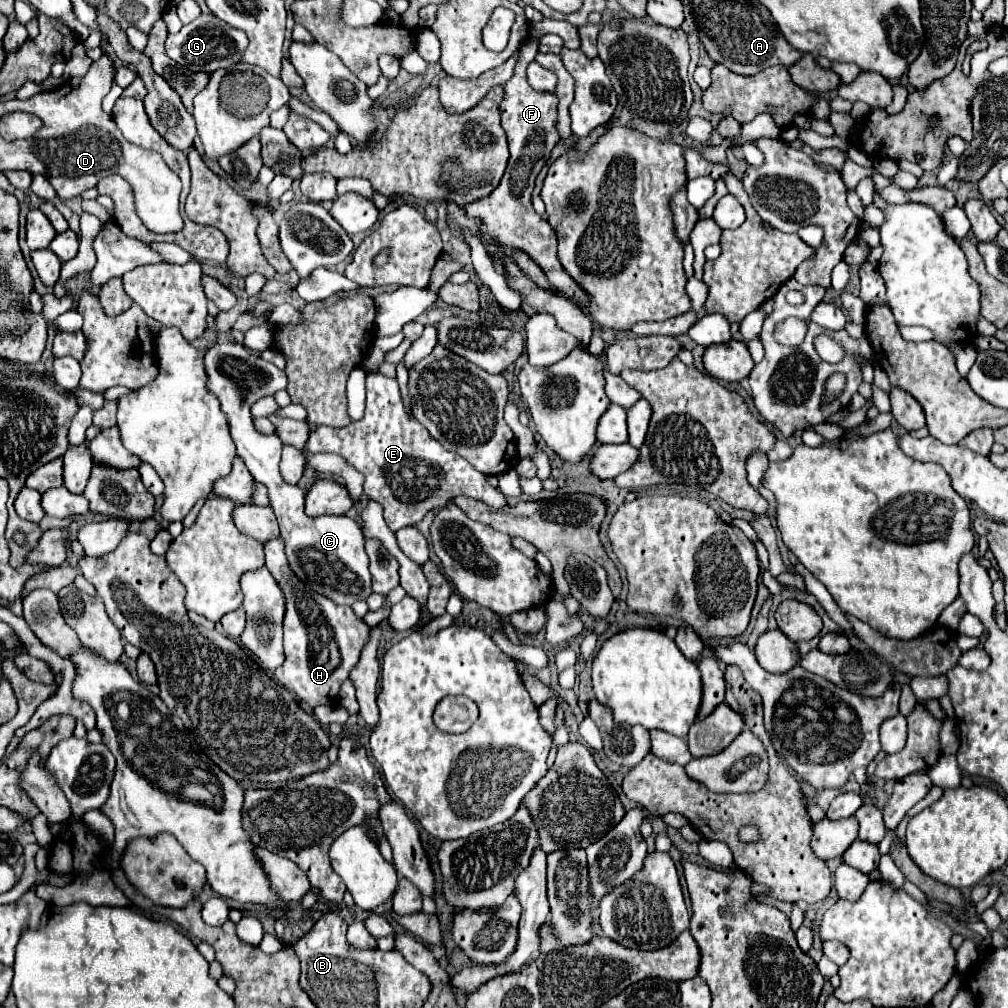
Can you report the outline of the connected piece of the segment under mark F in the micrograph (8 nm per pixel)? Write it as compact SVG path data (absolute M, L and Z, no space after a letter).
M528 39L520 47L520 59L516 63L512 79L508 79L504 85L504 99L500 103L500 113L502 113L502 127L508 135L508 145L510 145L510 161L506 173L500 185L496 187L496 191L492 191L486 199L478 199L466 205L466 211L468 215L482 219L482 227L488 227L486 231L490 231L490 235L496 235L500 243L524 251L544 271L552 287L562 291L566 297L578 299L578 305L582 309L588 309L590 295L582 287L578 287L578 283L570 275L566 275L564 267L560 265L556 231L550 227L548 221L544 221L534 211L530 201L536 175L550 159L550 151L554 149L554 145L560 141L560 133L556 129L558 97L554 93L534 91L526 77L526 67L534 61L536 53L538 53L538 39Z

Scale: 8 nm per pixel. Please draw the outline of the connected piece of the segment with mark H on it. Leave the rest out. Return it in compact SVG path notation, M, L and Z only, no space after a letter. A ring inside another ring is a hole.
M272 539L264 545L266 567L278 579L286 595L286 619L284 619L284 653L286 661L276 669L276 681L288 691L294 691L298 699L312 709L336 701L340 685L348 679L350 671L360 661L364 645L370 641L372 627L358 619L352 607L342 607L314 595L288 567L282 539ZM312 593L312 595L310 595Z

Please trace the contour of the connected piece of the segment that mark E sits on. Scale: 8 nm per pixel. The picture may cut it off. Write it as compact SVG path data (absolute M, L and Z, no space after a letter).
M368 373L366 377L366 413L360 421L352 421L342 429L314 427L310 429L306 447L304 477L318 479L318 471L308 465L308 455L336 453L358 473L364 475L364 493L368 499L378 501L384 507L384 519L392 531L400 527L416 525L426 511L446 505L454 495L466 495L478 499L494 509L508 507L506 497L498 487L488 483L488 477L476 471L466 459L446 451L436 439L430 437L420 421L408 415L402 393L396 379L380 373Z

